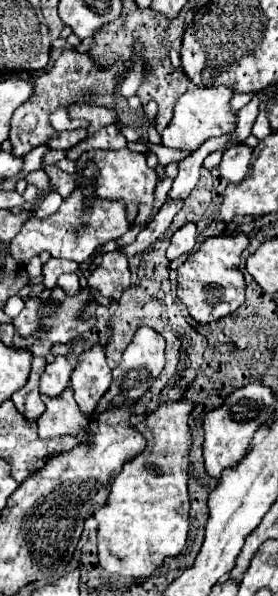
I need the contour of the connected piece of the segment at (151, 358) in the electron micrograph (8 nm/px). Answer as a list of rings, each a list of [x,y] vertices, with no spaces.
[[[139,328],[135,338],[131,340],[127,350],[123,352],[123,360],[117,364],[117,368],[113,368],[113,372],[111,372],[113,382],[111,382],[109,390],[105,392],[105,396],[99,400],[93,416],[97,416],[103,410],[107,410],[107,406],[111,404],[111,400],[115,396],[123,396],[123,398],[127,398],[127,402],[137,402],[149,390],[149,386],[153,384],[155,376],[159,376],[159,372],[163,370],[163,364],[165,364],[163,350],[165,350],[165,340],[163,340],[161,334],[157,334],[151,328]]]

